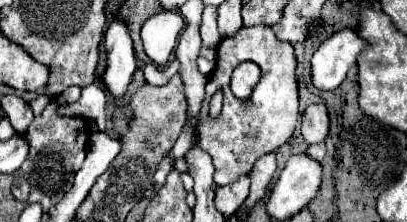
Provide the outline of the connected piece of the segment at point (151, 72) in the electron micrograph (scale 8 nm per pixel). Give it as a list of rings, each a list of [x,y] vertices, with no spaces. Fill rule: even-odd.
[[[174,59],[168,61],[168,65],[164,69],[160,69],[158,65],[152,65],[152,63],[146,63],[144,67],[144,79],[152,85],[166,85],[174,73],[178,73],[180,69],[180,63],[176,63]]]

